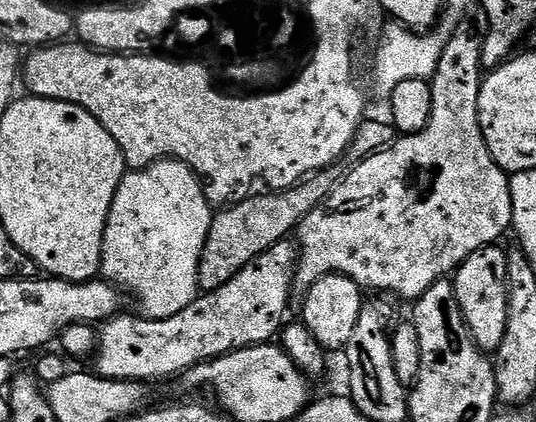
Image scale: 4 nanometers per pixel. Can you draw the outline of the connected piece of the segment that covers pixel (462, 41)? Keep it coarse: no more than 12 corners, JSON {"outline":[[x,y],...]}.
{"outline":[[477,28],[432,116],[298,225],[299,291],[416,300],[511,229],[480,132]]}

